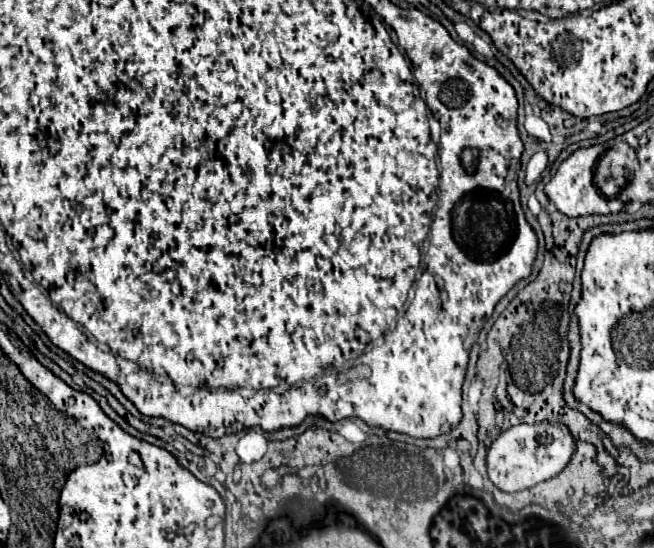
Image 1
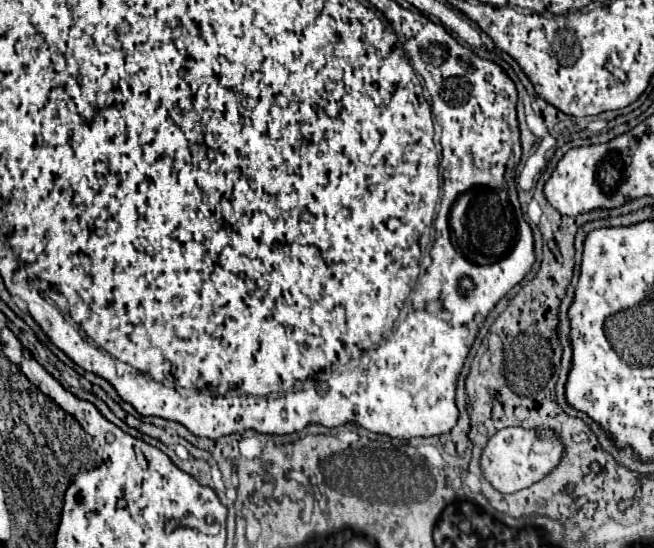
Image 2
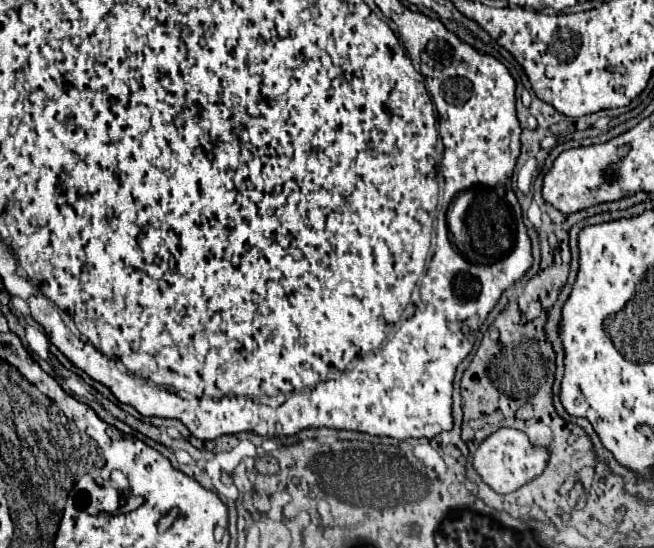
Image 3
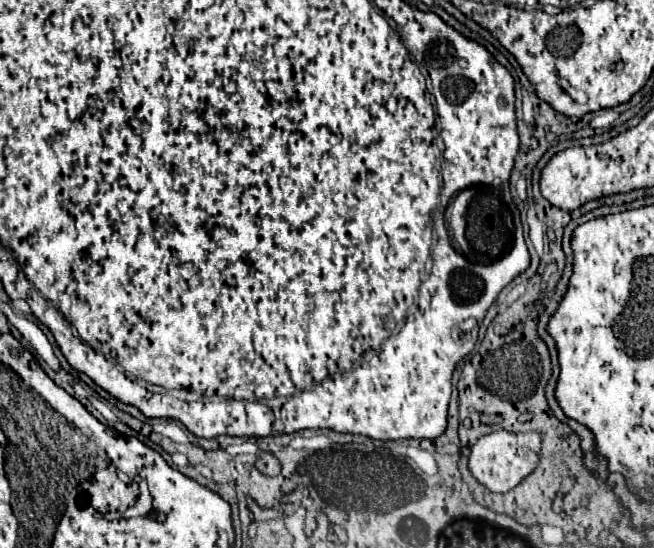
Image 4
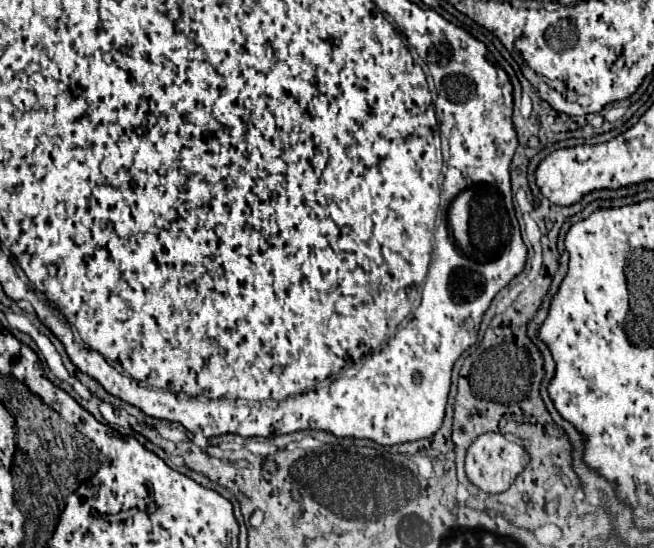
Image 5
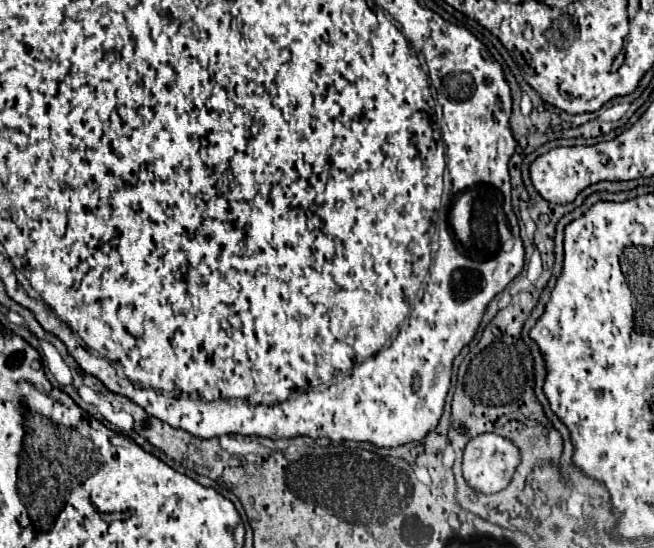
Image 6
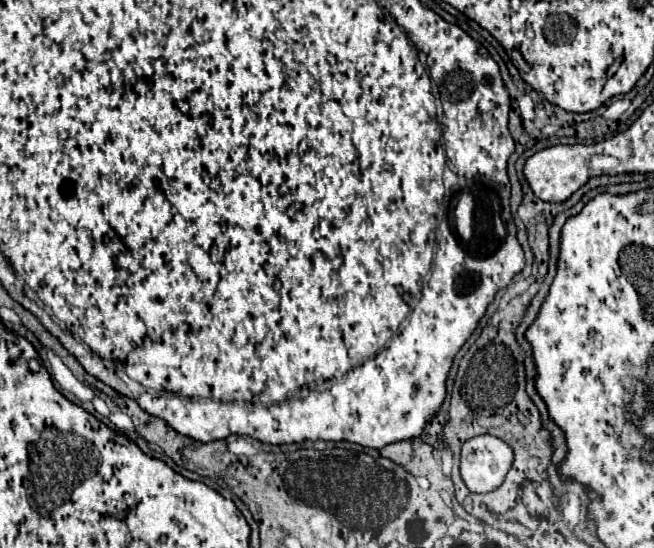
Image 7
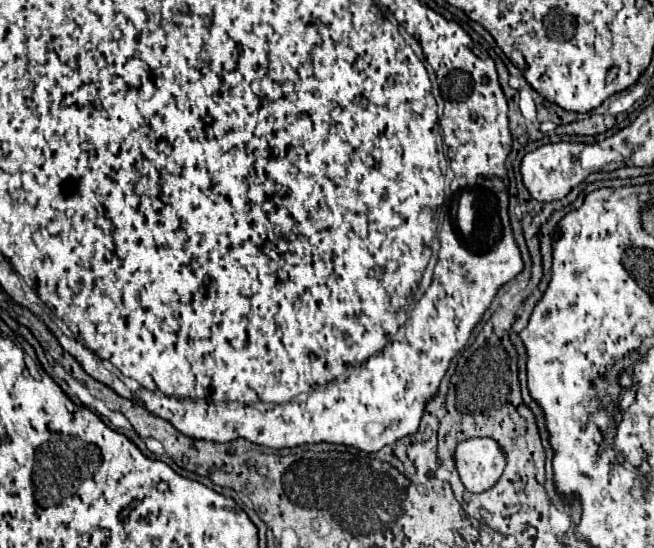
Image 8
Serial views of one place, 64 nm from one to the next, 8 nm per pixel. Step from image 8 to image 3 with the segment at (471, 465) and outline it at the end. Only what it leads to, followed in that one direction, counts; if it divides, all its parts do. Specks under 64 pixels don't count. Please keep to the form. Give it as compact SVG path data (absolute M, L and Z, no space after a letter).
M500 428L492 436L488 436L476 450L474 454L474 468L482 476L482 480L496 492L508 494L524 486L526 482L534 480L544 472L546 464L550 460L550 450L548 448L538 448L534 446L528 436L516 428Z

